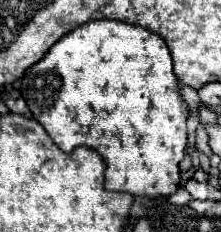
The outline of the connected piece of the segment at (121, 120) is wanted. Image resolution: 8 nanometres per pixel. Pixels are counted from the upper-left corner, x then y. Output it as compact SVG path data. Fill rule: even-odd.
M90 20L64 34L40 62L24 72L20 92L60 150L72 152L78 146L88 146L104 158L108 190L150 198L170 196L178 190L178 164L186 154L188 108L172 72L170 50L158 34L118 20Z

